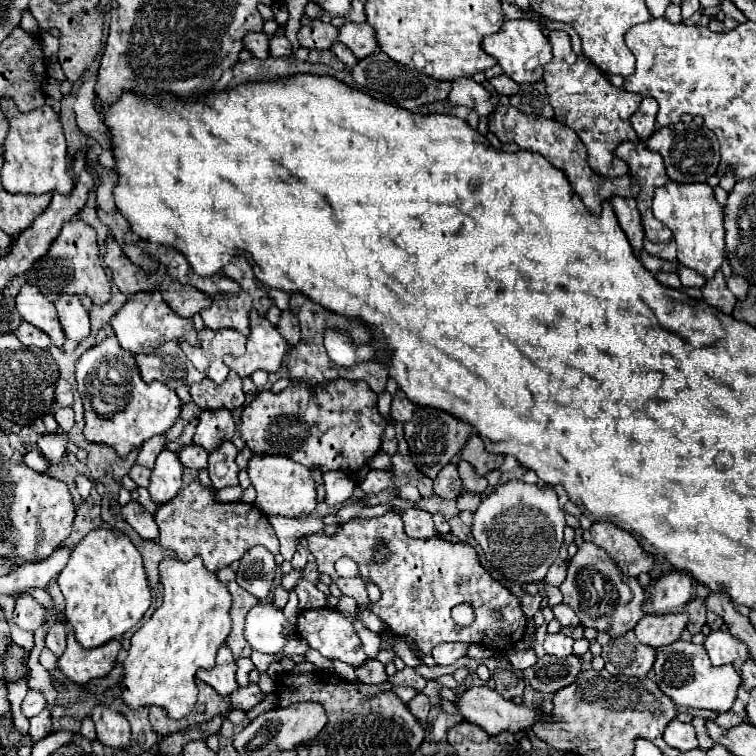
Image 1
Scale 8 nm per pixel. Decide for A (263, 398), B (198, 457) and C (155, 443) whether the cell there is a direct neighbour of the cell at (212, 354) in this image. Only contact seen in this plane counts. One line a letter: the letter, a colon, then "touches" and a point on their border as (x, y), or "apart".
A: apart
B: apart
C: apart

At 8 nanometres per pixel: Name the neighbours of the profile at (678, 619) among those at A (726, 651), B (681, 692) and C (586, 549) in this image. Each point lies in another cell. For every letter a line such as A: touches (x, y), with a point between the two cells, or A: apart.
A: apart
B: touches (667, 643)
C: touches (638, 620)

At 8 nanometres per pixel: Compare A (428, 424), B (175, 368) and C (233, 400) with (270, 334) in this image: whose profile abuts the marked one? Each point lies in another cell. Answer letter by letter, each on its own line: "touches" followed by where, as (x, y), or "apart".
A: apart
B: apart
C: touches (236, 372)

